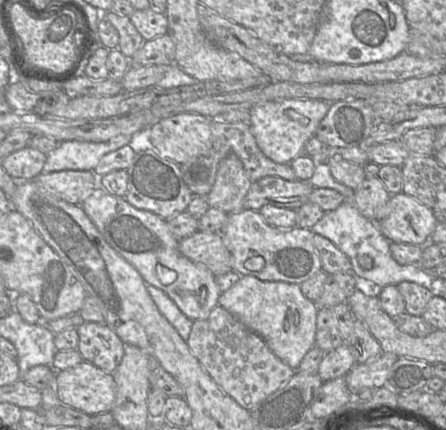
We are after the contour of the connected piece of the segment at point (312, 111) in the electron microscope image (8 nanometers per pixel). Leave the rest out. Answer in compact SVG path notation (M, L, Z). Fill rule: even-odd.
M285 99L260 102L250 109L250 128L263 154L278 164L289 164L303 153L304 145L315 135L330 103L315 99Z

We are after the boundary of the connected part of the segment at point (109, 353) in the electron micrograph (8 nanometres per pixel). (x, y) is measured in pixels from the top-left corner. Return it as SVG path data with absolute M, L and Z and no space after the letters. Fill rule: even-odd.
M83 322L76 329L83 360L113 373L123 358L124 342L105 324Z

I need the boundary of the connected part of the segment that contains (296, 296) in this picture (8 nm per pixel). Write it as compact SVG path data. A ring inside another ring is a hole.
M241 276L235 285L221 293L218 305L259 335L274 355L295 371L306 353L315 345L319 306L302 294L299 284Z

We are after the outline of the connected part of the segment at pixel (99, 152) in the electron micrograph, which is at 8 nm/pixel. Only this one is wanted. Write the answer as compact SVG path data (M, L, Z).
M118 135L106 142L69 140L48 153L43 173L63 170L93 171L107 153L128 145L132 135Z

